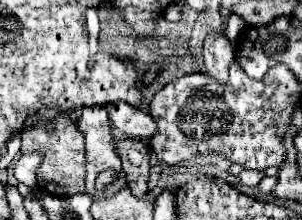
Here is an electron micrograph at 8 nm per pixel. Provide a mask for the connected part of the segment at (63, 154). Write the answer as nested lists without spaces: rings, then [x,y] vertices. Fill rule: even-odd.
[[[60,114],[53,122],[55,130],[49,133],[44,124],[37,124],[31,128],[23,130],[21,134],[21,154],[29,154],[29,152],[39,152],[43,154],[43,162],[39,166],[37,172],[38,186],[41,190],[45,189],[47,194],[53,196],[73,196],[78,193],[85,192],[85,162],[87,162],[87,154],[85,154],[85,136],[79,134],[79,130],[75,128],[75,124],[71,122],[66,114]]]

